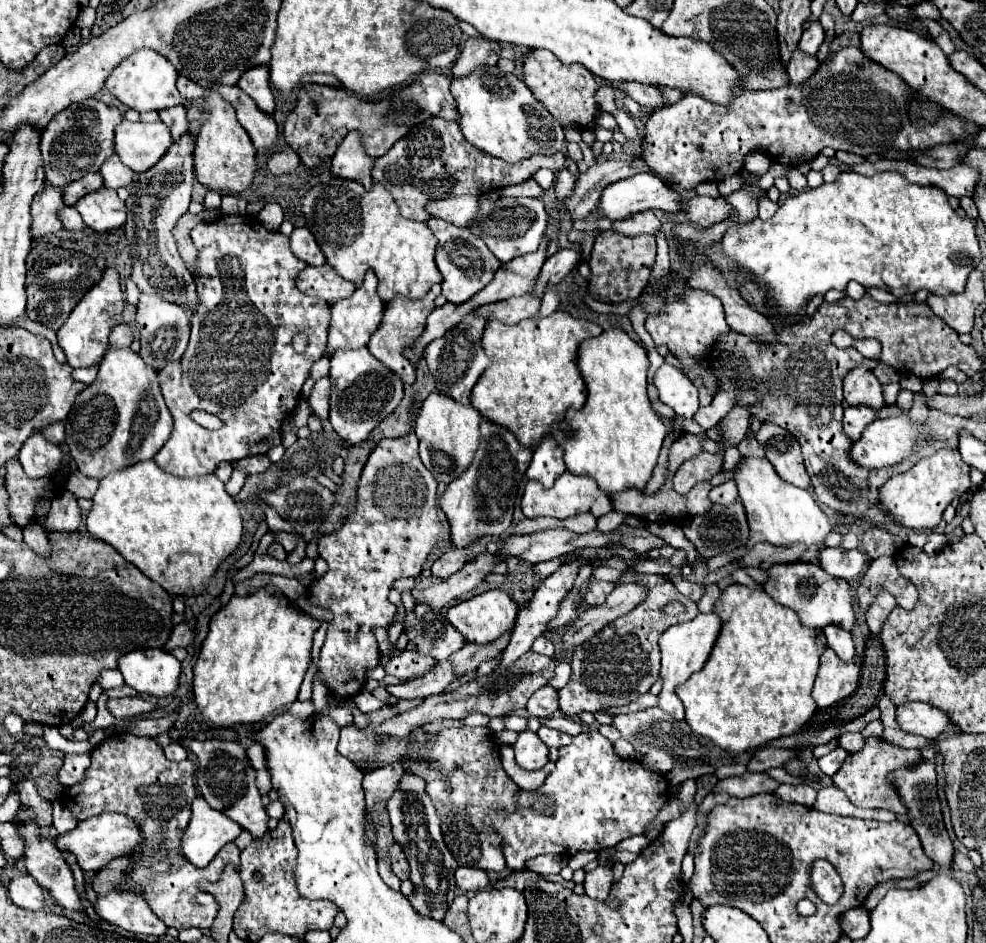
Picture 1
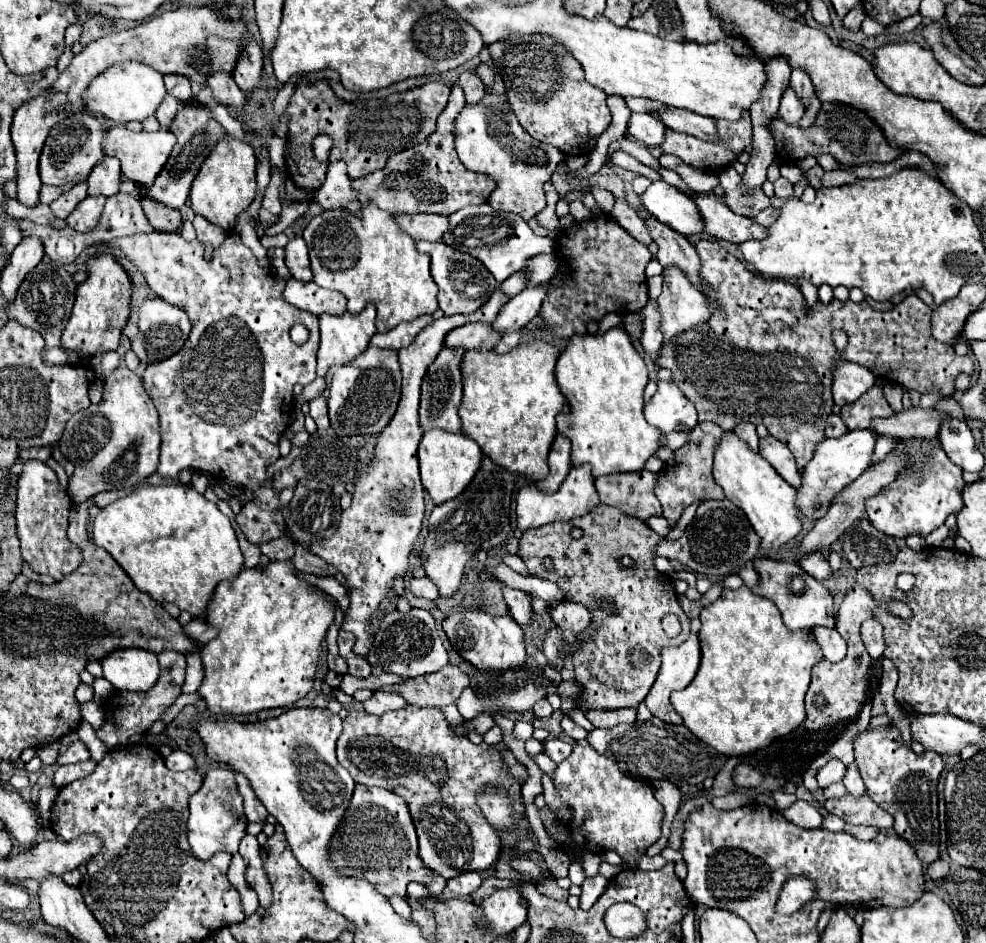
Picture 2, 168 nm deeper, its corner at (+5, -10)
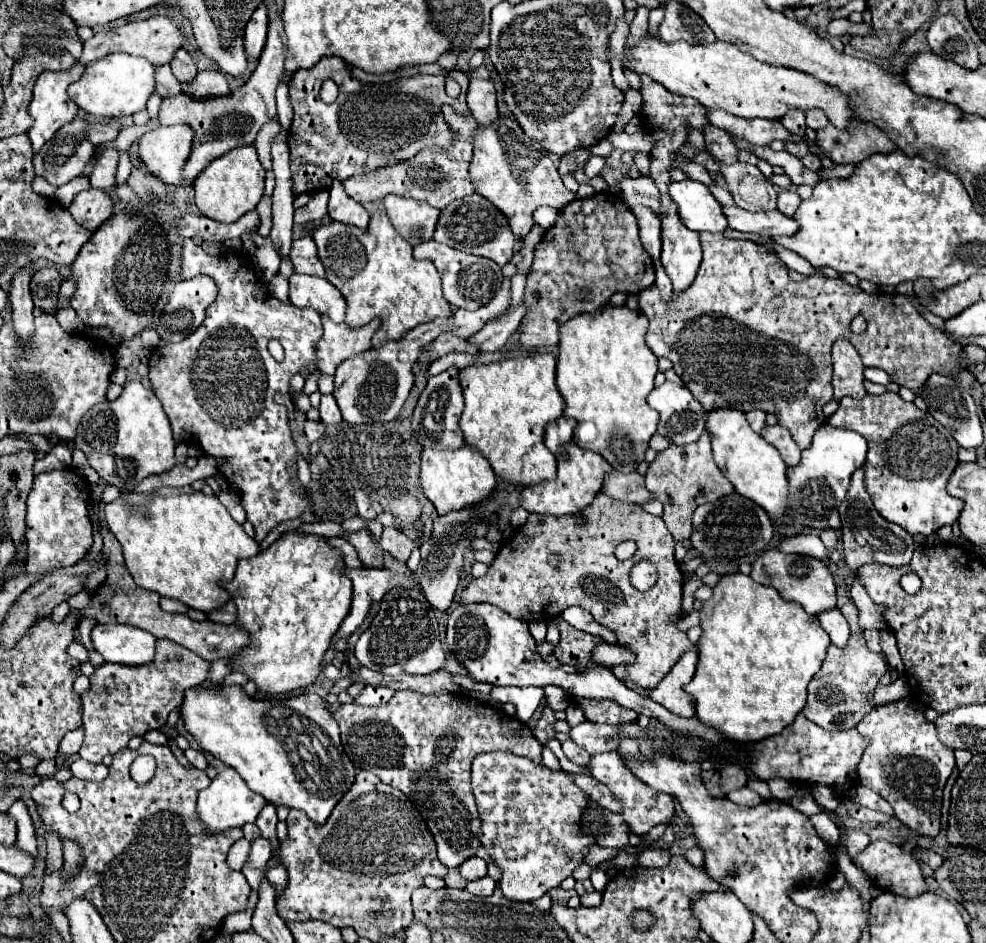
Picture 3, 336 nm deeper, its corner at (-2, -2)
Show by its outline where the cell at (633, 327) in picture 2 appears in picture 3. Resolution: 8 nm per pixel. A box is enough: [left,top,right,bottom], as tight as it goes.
[639,233,961,449]

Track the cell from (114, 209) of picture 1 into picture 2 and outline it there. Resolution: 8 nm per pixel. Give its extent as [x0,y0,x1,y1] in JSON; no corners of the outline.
[68,197,106,233]

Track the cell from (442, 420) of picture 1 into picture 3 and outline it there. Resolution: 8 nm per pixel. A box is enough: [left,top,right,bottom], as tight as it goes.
[421,445,499,513]

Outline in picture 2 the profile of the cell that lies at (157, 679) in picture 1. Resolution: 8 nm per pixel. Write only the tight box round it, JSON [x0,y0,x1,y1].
[102,649,160,691]

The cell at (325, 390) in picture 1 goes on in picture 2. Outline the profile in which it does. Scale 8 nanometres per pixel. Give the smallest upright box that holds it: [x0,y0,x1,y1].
[310,395,330,429]

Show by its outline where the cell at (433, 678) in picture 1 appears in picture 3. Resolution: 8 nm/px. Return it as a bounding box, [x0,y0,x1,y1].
[355,687,393,705]

